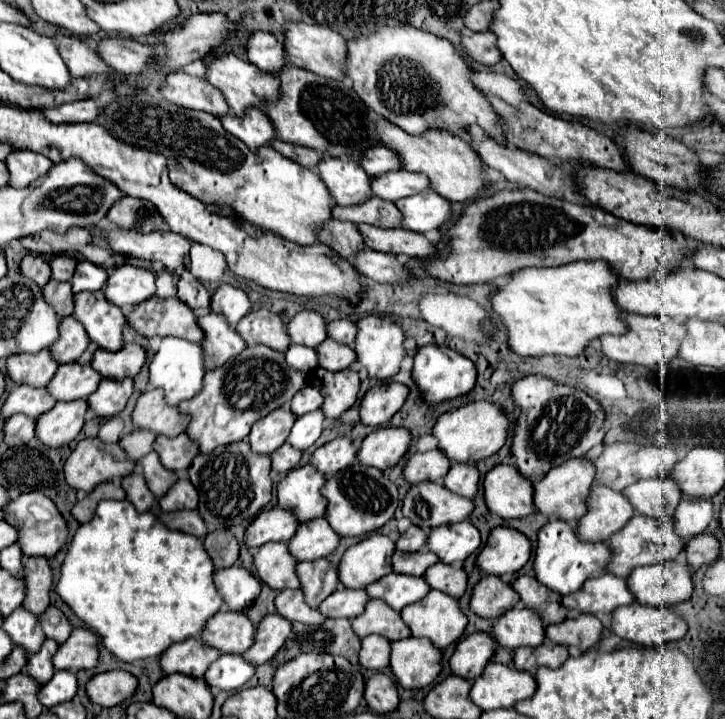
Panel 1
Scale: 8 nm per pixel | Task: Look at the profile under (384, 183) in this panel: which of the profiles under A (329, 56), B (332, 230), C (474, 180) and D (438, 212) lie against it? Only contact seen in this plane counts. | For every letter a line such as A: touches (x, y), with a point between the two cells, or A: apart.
A: apart
B: apart
C: touches (421, 173)
D: touches (412, 195)

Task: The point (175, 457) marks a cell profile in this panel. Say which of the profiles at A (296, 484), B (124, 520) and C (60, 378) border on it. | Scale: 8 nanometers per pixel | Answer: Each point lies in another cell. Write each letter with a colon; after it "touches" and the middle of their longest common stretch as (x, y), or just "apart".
A: apart
B: apart
C: apart

